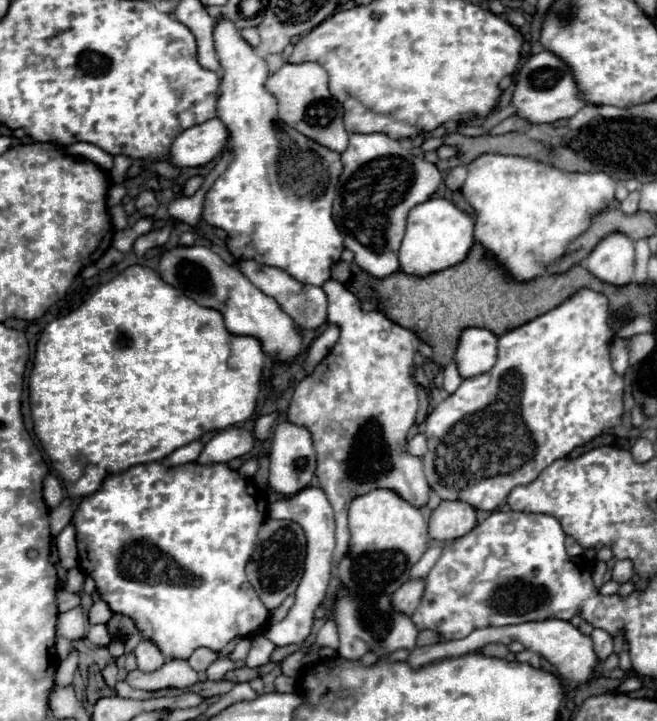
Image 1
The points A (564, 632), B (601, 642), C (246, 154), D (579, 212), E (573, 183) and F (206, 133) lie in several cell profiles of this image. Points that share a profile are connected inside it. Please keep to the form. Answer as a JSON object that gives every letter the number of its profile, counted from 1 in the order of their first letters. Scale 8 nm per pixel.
{"A":1,"B":2,"C":3,"D":4,"E":4,"F":5}

